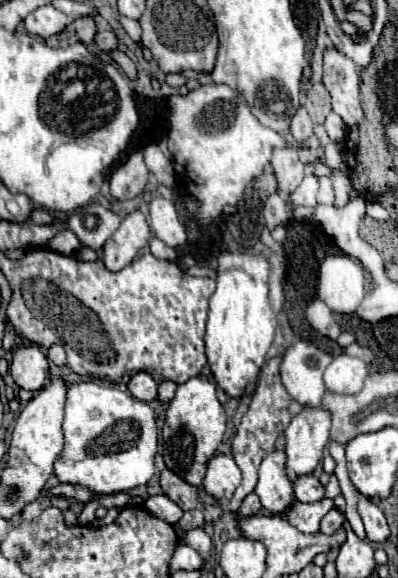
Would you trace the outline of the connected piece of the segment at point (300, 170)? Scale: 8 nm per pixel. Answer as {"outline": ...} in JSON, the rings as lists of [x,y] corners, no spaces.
{"outline":[[[276,148],[270,160],[280,188],[290,194],[304,180],[304,164],[298,160],[296,148]]]}

